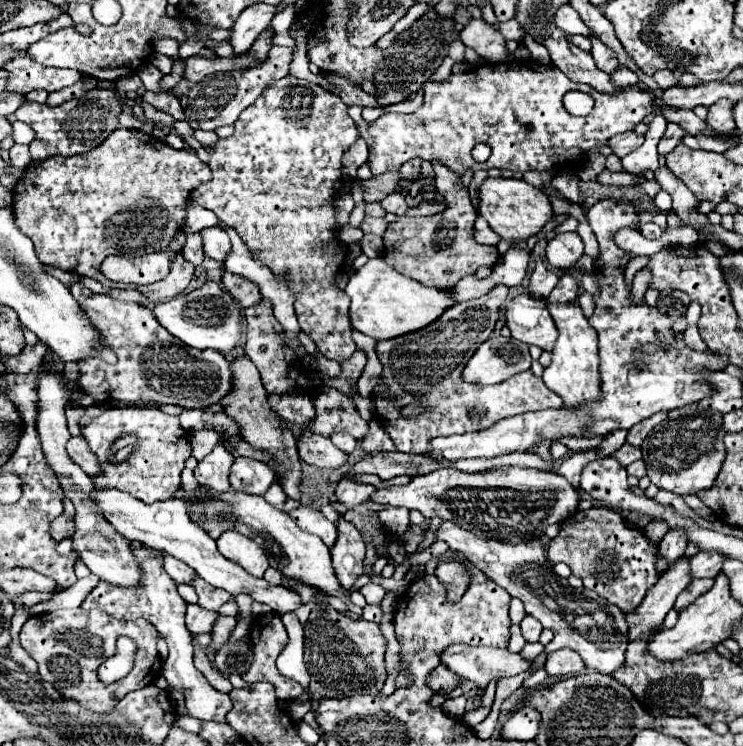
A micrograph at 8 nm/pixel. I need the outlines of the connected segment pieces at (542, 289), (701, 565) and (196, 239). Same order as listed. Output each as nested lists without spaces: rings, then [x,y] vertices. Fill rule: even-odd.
[[[537,263],[537,269],[531,273],[531,283],[529,283],[529,293],[533,297],[543,297],[547,299],[549,293],[553,291],[553,287],[557,285],[559,275],[555,271],[549,271],[547,267],[543,267],[541,263]]]
[[[697,553],[691,557],[691,575],[693,579],[711,577],[715,579],[721,571],[721,565],[727,557],[721,557],[721,553]]]
[[[199,233],[187,235],[187,243],[183,247],[183,257],[193,265],[201,265],[201,261],[205,259],[205,253],[203,253],[203,241],[201,241]]]

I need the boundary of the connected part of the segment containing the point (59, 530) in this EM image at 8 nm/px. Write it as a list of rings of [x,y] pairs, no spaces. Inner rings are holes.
[[[69,499],[63,500],[64,512],[56,518],[50,527],[50,534],[55,537],[55,541],[63,541],[63,539],[71,539],[75,531],[74,517],[75,507]]]

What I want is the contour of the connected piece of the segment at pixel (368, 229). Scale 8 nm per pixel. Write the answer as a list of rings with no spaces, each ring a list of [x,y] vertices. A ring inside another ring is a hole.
[[[365,217],[363,221],[363,233],[377,233],[383,235],[387,229],[387,221],[385,219],[373,219],[373,217]]]

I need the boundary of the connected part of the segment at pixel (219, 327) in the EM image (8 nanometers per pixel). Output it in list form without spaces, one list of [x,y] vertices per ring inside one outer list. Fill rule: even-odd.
[[[207,281],[203,287],[187,295],[155,305],[153,315],[173,337],[195,349],[217,349],[219,353],[225,353],[237,349],[245,341],[245,333],[241,329],[241,309],[235,305],[231,295],[213,281]]]

